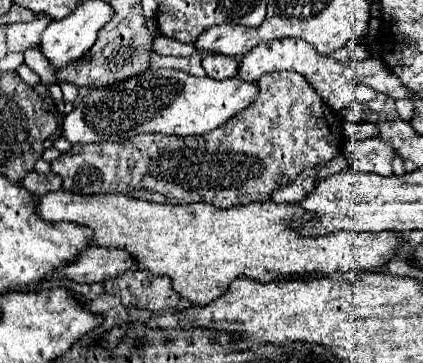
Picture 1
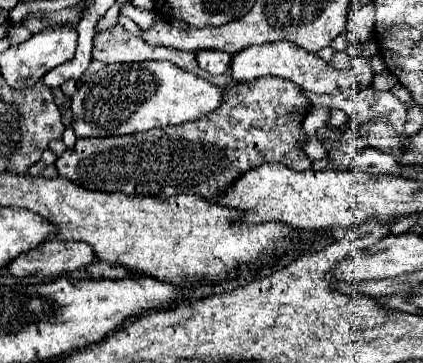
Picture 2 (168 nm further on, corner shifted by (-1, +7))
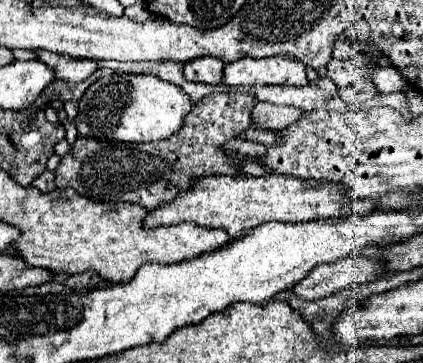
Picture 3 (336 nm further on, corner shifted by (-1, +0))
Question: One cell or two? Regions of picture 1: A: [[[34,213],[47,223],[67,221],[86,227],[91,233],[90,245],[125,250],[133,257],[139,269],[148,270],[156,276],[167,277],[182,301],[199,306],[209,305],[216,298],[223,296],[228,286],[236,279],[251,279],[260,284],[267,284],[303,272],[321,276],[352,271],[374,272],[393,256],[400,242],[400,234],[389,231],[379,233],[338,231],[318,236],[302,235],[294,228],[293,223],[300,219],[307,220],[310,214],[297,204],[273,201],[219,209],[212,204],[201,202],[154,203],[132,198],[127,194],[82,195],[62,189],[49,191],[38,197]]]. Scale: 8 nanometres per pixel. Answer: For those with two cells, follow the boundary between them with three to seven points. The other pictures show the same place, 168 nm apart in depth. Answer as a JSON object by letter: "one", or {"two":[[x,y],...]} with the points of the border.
{"A":"one"}

